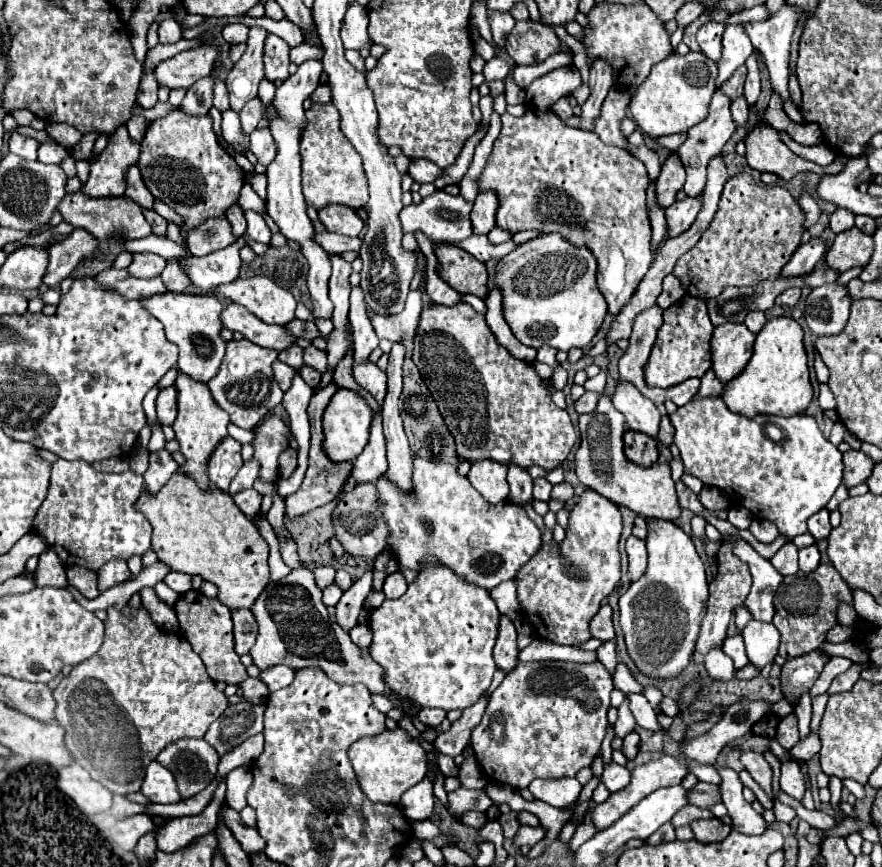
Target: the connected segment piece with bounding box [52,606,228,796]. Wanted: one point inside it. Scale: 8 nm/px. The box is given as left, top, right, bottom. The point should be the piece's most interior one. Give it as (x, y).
(144, 689)

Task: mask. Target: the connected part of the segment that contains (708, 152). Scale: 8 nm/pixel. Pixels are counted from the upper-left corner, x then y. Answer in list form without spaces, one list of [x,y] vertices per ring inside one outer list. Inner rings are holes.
[[[716,90],[714,96],[712,96],[712,102],[710,102],[706,120],[702,120],[702,122],[696,124],[694,128],[690,128],[690,130],[688,130],[688,140],[676,150],[680,162],[682,162],[684,168],[686,168],[684,192],[686,192],[686,196],[690,196],[690,198],[696,198],[696,196],[702,194],[704,184],[706,184],[706,168],[708,168],[708,162],[710,162],[714,156],[720,156],[720,154],[722,154],[724,144],[730,140],[730,136],[732,136],[734,130],[736,130],[736,124],[734,124],[732,114],[730,114],[730,102],[732,102],[730,96],[726,96],[726,94],[722,94],[720,90]]]

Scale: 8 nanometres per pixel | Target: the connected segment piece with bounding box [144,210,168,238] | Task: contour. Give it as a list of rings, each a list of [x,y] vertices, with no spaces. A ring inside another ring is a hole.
[[[152,210],[152,212],[144,212],[144,218],[146,218],[148,224],[152,226],[152,234],[154,234],[154,236],[166,238],[166,226],[168,226],[168,222],[166,222],[160,214],[156,214],[156,212]]]

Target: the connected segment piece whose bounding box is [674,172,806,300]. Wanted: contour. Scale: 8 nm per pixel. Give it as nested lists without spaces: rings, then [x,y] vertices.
[[[742,172],[726,182],[720,204],[718,204],[718,212],[712,224],[702,234],[698,244],[676,262],[674,276],[682,280],[682,286],[690,296],[704,298],[704,300],[718,296],[726,286],[754,286],[766,278],[780,276],[784,264],[802,244],[804,220],[806,218],[800,204],[790,196],[786,188],[756,184],[750,174]]]

